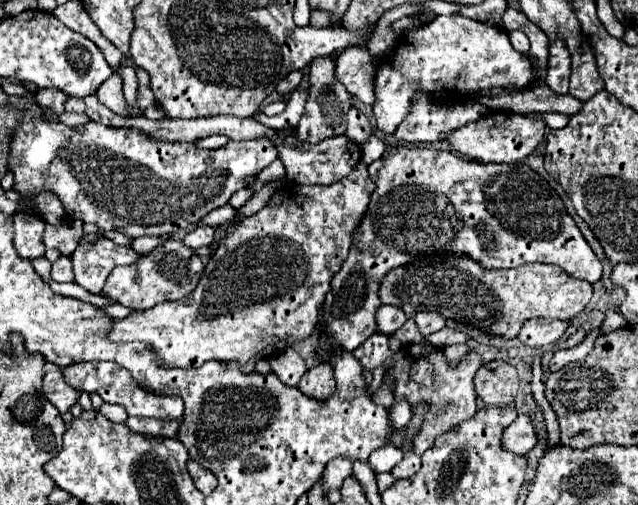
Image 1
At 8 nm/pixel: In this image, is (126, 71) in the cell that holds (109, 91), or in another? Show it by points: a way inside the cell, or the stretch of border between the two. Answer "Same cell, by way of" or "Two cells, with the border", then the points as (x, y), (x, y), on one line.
Two cells, with the border (118, 71), (118, 74), (121, 74), (123, 78), (123, 93), (127, 102), (127, 107)

